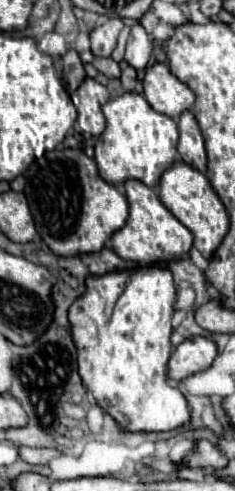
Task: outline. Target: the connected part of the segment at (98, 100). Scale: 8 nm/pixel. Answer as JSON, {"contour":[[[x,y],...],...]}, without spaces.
{"contour":[[[86,77],[80,87],[76,89],[84,109],[86,109],[86,115],[88,115],[88,121],[90,121],[90,127],[92,127],[92,135],[100,135],[104,131],[104,115],[102,115],[102,105],[110,99],[108,95],[108,89],[104,85],[100,85],[96,79],[90,79]]]}

